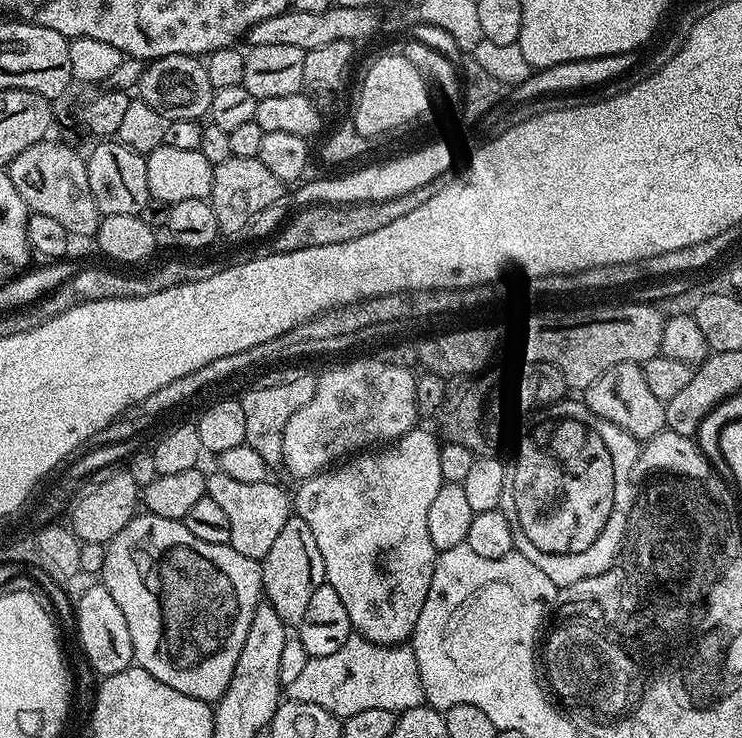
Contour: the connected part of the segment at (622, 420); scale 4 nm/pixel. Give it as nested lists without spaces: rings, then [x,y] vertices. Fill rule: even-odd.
[[[639,363],[619,364],[606,370],[594,383],[588,385],[586,395],[588,395],[586,397],[588,408],[602,418],[619,425],[620,428],[627,429],[641,442],[665,431],[665,401],[659,400],[654,390],[650,390],[650,385],[646,382],[646,374]]]

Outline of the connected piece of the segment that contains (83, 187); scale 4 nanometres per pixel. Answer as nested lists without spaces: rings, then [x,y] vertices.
[[[45,138],[34,142],[34,146],[26,146],[26,150],[22,150],[22,154],[18,154],[18,158],[8,165],[8,177],[14,182],[14,190],[22,194],[32,212],[47,214],[66,226],[69,237],[95,237],[102,217],[98,202],[94,202],[94,194],[90,194],[88,161],[68,145],[52,139]]]

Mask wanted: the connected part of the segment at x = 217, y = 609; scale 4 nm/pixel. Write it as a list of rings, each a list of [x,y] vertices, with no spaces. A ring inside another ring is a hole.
[[[137,514],[132,521],[106,544],[106,562],[102,573],[102,583],[110,590],[110,598],[114,598],[118,610],[126,614],[126,626],[130,630],[130,642],[134,646],[134,660],[141,668],[145,668],[158,682],[166,682],[170,690],[178,690],[178,694],[190,694],[190,698],[198,698],[215,702],[222,698],[226,686],[230,686],[230,678],[234,674],[234,666],[238,662],[238,654],[242,654],[242,642],[246,642],[246,630],[250,630],[250,622],[254,618],[254,610],[262,603],[261,561],[246,558],[246,554],[238,554],[231,544],[215,544],[202,542],[202,538],[194,538],[190,530],[179,520],[158,518],[151,514]]]

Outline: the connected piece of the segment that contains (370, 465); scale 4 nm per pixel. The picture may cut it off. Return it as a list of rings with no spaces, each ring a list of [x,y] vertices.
[[[413,426],[405,436],[398,437],[387,446],[353,455],[327,470],[311,476],[308,480],[299,481],[296,496],[294,492],[294,512],[310,526],[310,534],[314,534],[314,542],[318,542],[318,551],[324,559],[324,579],[334,590],[338,590],[338,598],[342,598],[342,606],[346,606],[346,614],[350,614],[352,631],[355,635],[364,636],[375,644],[402,644],[411,641],[412,631],[418,622],[418,614],[422,614],[422,602],[426,602],[426,590],[430,590],[430,578],[434,574],[437,550],[434,542],[430,542],[430,529],[426,526],[426,510],[430,510],[430,502],[438,494],[438,490],[446,483],[442,478],[442,465],[438,462],[441,441],[435,440],[426,429]]]

